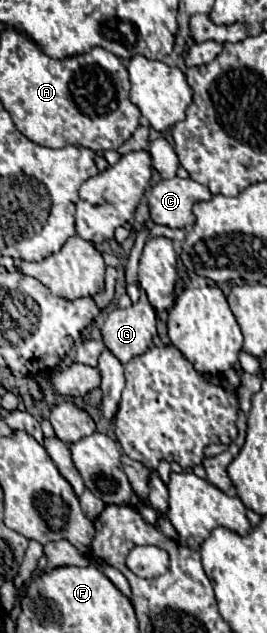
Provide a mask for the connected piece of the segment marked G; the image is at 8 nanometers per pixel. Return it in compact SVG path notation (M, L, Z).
M144 293L132 307L114 309L102 327L104 345L122 363L128 363L136 355L142 355L150 347L154 335L156 313Z

